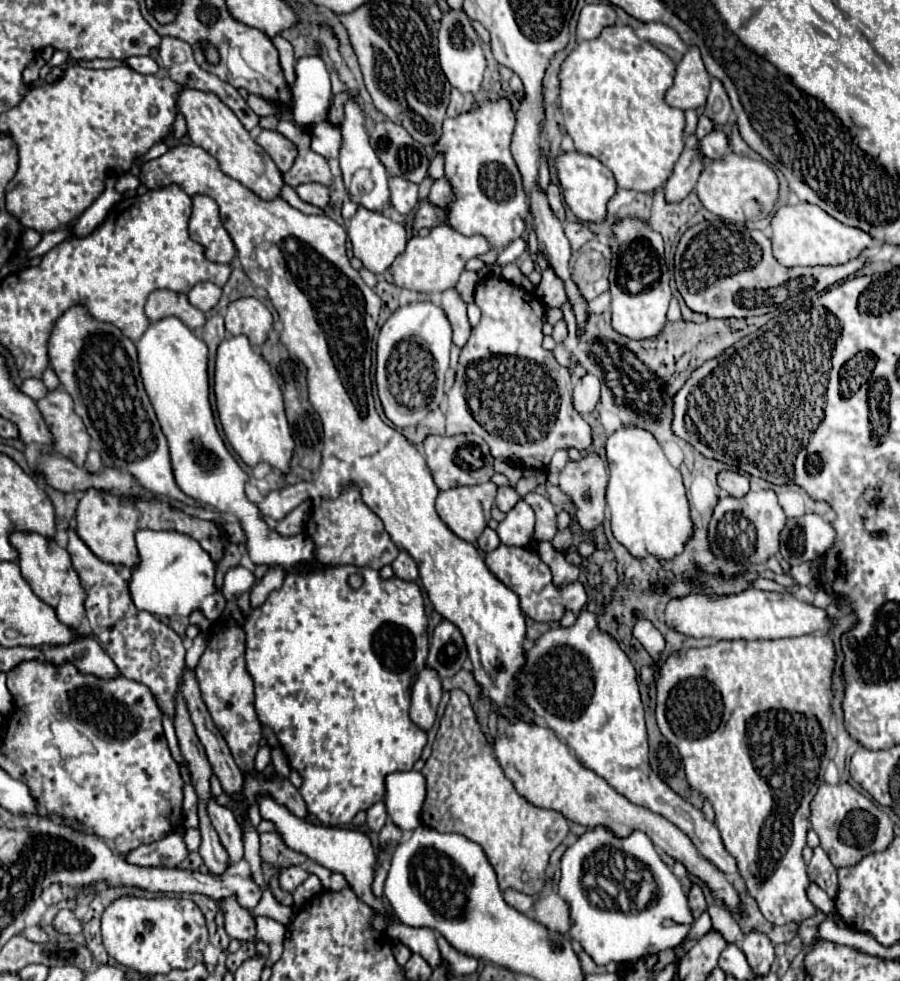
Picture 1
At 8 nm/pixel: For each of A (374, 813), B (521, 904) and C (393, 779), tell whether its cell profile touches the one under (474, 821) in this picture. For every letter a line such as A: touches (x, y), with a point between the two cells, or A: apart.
A: apart
B: touches (518, 891)
C: touches (424, 798)

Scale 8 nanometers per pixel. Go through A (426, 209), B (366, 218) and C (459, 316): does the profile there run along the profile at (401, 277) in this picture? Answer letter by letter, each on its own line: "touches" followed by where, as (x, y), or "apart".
A: touches (439, 225)
B: touches (401, 253)
C: touches (445, 289)

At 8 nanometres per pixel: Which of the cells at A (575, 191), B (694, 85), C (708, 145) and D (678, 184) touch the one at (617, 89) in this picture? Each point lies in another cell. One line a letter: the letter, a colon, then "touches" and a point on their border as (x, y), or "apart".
A: touches (602, 163)
B: touches (668, 89)
C: apart
D: touches (675, 163)

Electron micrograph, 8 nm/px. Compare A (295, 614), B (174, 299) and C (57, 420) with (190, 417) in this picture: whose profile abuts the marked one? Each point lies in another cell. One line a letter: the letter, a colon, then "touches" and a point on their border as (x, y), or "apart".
A: touches (301, 566)
B: touches (178, 319)
C: apart

